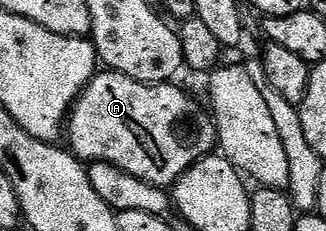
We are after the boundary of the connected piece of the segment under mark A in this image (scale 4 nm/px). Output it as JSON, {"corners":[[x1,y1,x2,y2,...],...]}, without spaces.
{"corners":[[115,72,95,73,68,115,68,146,74,157,86,164,107,162,154,186,173,187,181,174,188,172,188,168,192,168,201,158,211,157,219,145,213,117,174,85,150,85]]}

